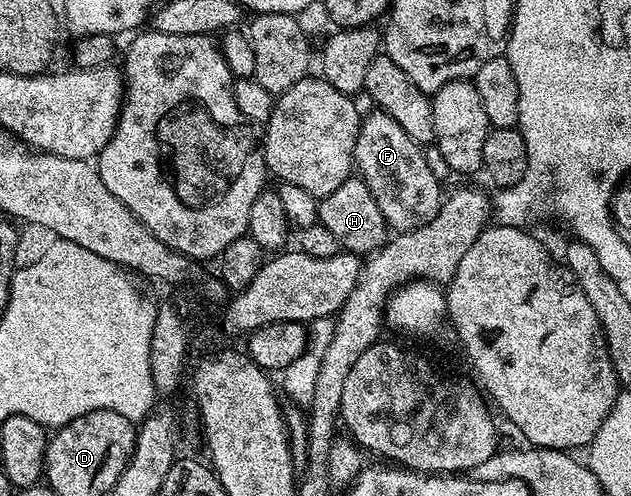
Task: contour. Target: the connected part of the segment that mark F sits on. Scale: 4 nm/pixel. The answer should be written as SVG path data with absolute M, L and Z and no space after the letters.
M377 109L371 112L363 118L356 137L354 166L357 174L368 185L372 197L376 197L376 205L380 205L380 213L384 213L384 221L391 232L419 229L432 221L441 209L443 184L432 177L425 150L414 143L388 113Z

